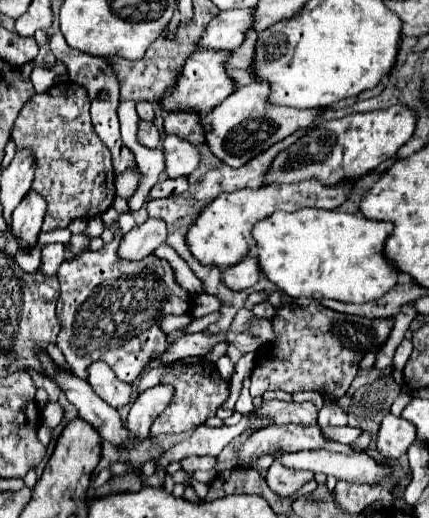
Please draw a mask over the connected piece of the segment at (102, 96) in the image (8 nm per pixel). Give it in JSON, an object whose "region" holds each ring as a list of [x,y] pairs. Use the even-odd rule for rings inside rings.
{"region":[[[57,31],[53,33],[53,37],[49,39],[49,47],[53,51],[53,55],[57,57],[57,61],[63,61],[69,67],[69,77],[73,83],[81,85],[87,89],[89,99],[91,99],[91,119],[95,125],[97,135],[101,137],[101,141],[109,147],[111,155],[113,155],[113,167],[115,173],[123,173],[129,165],[135,163],[133,153],[123,145],[121,135],[119,135],[119,119],[117,119],[117,107],[119,107],[119,79],[117,73],[113,69],[113,65],[105,59],[105,57],[93,57],[87,53],[81,53],[77,49],[71,49],[65,41],[65,37]]]}

